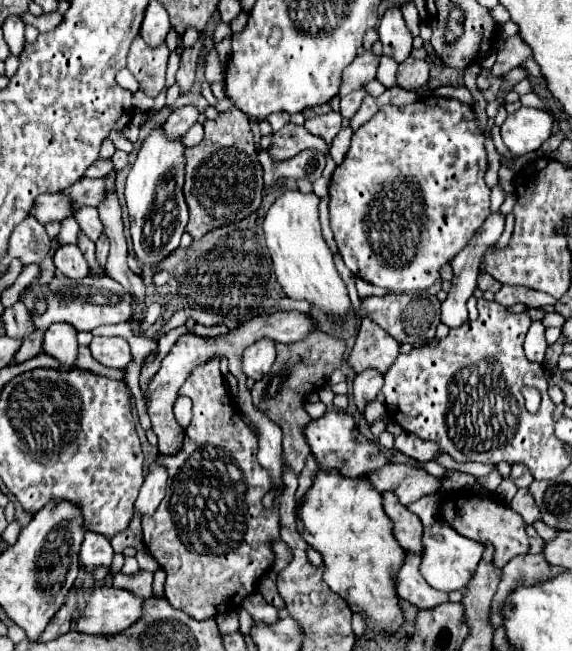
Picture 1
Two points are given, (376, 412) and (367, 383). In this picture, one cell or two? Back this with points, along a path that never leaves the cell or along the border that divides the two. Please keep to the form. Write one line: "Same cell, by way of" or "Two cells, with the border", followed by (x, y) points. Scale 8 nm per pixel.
Two cells, with the border (363, 415), (365, 407), (371, 401), (376, 400)

